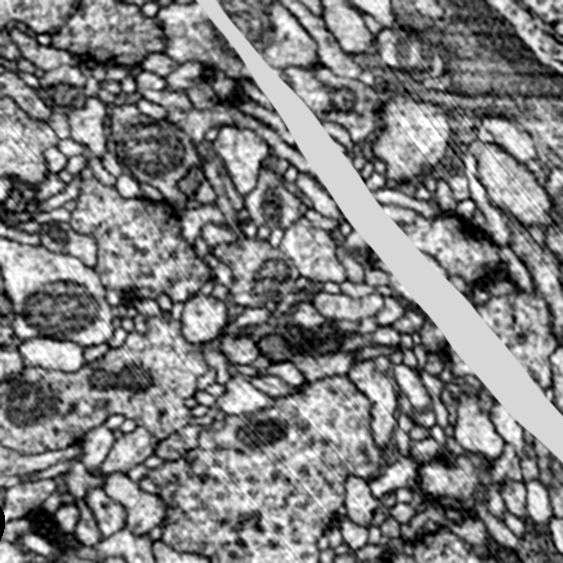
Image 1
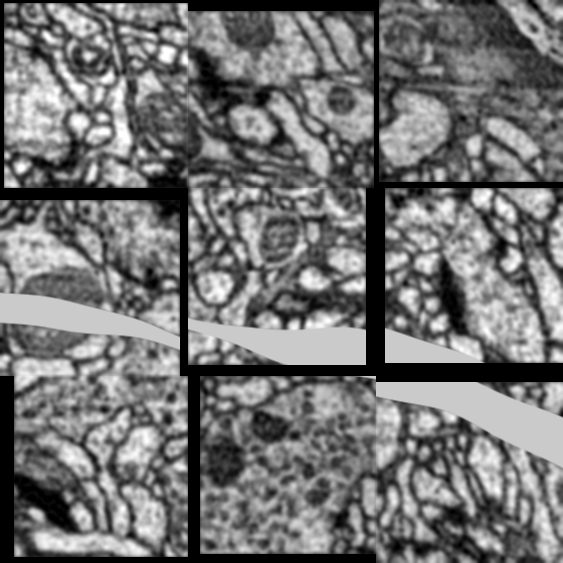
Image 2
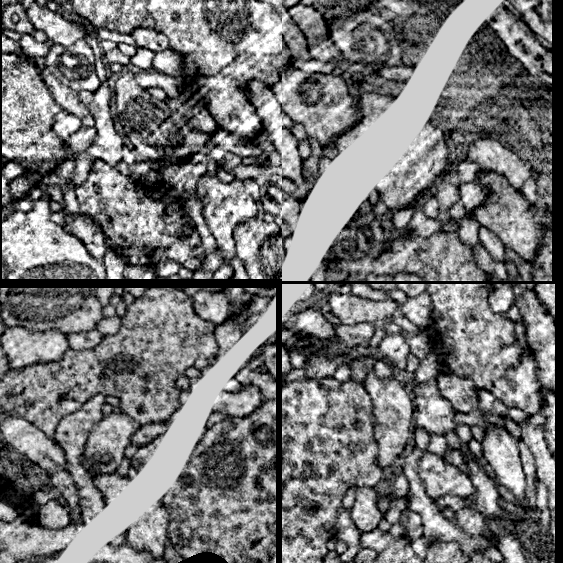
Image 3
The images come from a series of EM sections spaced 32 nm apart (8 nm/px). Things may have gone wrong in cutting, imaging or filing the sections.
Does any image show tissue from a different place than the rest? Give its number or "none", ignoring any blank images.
none

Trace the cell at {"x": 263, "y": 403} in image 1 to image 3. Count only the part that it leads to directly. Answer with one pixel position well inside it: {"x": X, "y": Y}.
{"x": 235, "y": 405}

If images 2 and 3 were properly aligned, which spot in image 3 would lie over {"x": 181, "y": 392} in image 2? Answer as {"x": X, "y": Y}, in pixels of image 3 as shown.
{"x": 155, "y": 387}

